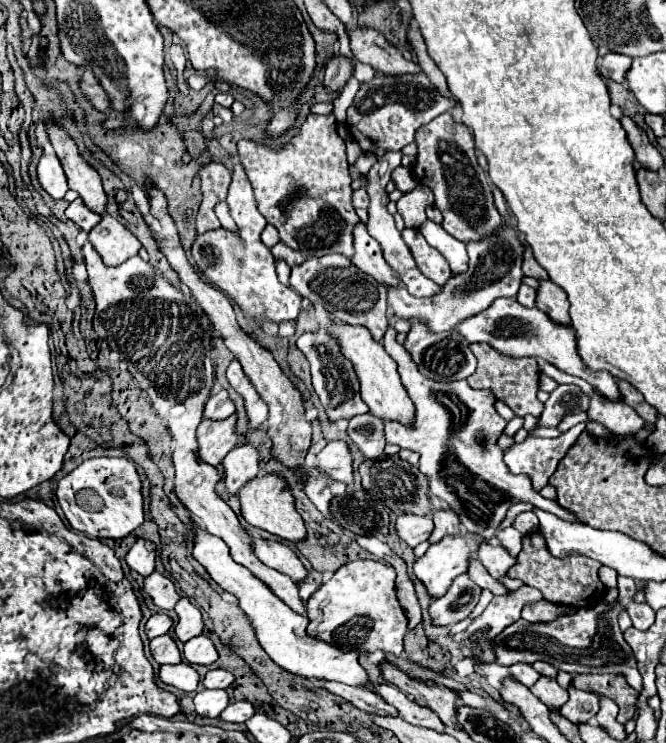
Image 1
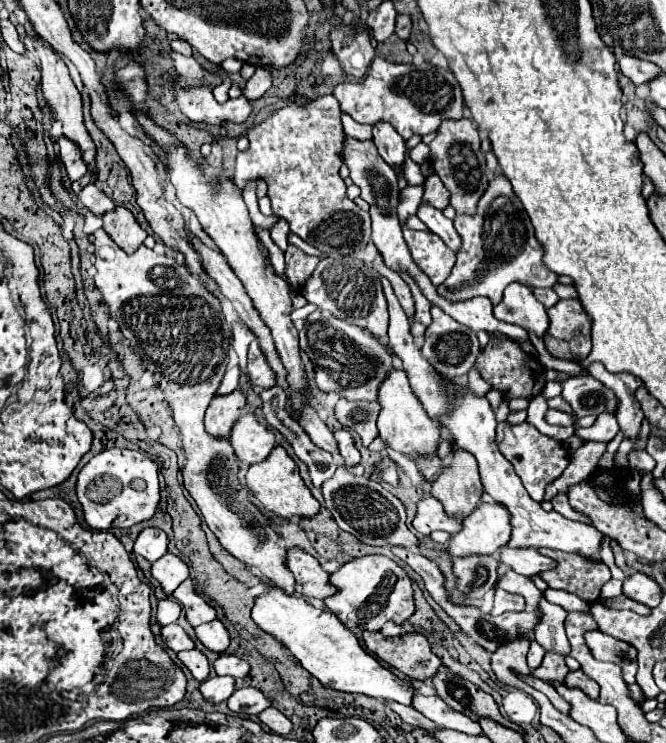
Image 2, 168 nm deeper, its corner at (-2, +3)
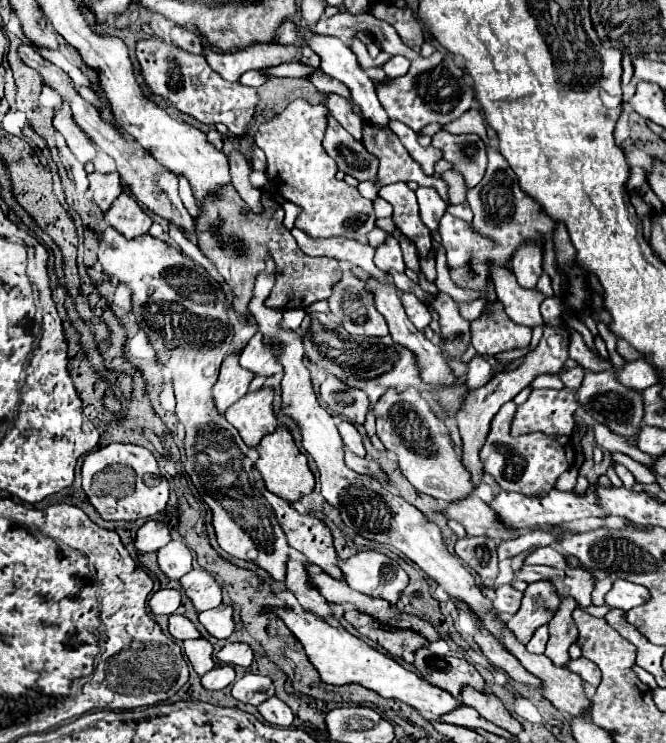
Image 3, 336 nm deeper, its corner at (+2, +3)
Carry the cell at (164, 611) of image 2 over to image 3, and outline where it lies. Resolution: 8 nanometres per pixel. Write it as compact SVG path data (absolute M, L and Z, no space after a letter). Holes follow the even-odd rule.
M157 590L149 600L151 612L155 616L159 616L159 614L165 614L165 616L175 614L179 604L181 604L181 592L179 590Z

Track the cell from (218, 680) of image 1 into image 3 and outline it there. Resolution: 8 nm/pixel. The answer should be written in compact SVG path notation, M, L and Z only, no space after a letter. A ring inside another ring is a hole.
M225 644L217 654L215 660L219 664L229 664L229 666L243 666L249 668L253 662L253 650L247 644Z

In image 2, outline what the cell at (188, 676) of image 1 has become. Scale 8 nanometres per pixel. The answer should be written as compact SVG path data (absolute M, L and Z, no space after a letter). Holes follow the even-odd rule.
M199 648L179 652L179 658L183 660L183 664L191 670L191 674L193 674L199 682L203 682L203 680L209 676L209 662L207 662L207 656L205 656Z

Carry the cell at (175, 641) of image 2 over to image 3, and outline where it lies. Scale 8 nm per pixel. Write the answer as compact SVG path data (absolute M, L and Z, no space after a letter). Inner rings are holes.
M179 614L169 616L169 634L171 634L175 640L179 640L179 642L189 640L189 638L199 638L199 632L197 632L195 624L193 624L189 618L179 616Z

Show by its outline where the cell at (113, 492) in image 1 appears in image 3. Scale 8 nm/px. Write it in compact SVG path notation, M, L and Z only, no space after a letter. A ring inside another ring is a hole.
M107 444L85 456L83 468L83 492L87 494L91 506L99 512L103 520L139 520L159 514L169 500L169 482L159 476L155 456L141 446L133 444ZM157 478L159 484L149 486L147 480Z

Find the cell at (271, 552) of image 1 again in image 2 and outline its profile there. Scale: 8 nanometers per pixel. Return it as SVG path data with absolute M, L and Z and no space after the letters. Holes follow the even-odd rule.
M291 548L287 554L287 566L295 574L297 590L303 596L313 596L325 600L337 592L337 586L331 584L329 572L321 568L317 558L309 556L301 548Z

